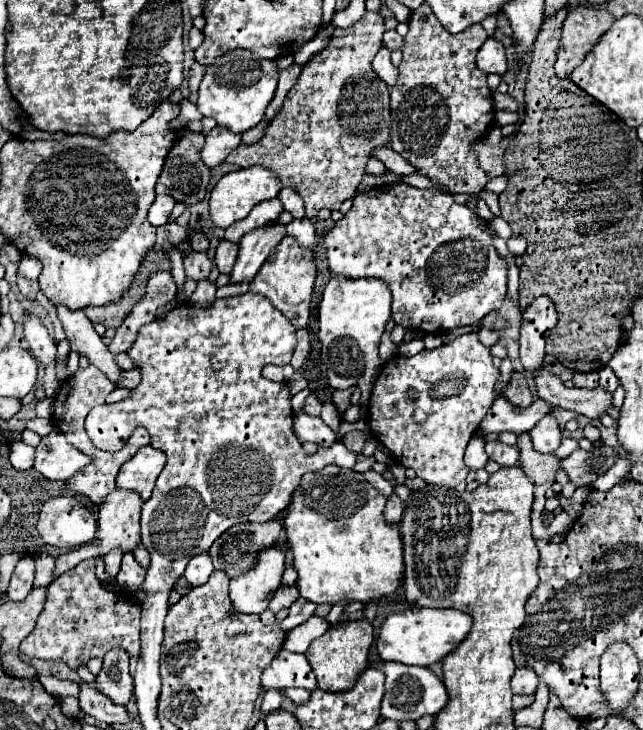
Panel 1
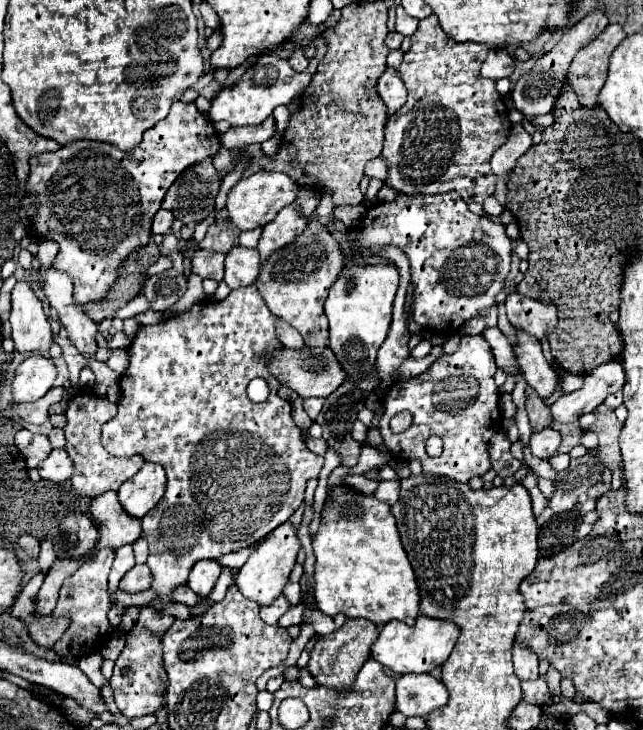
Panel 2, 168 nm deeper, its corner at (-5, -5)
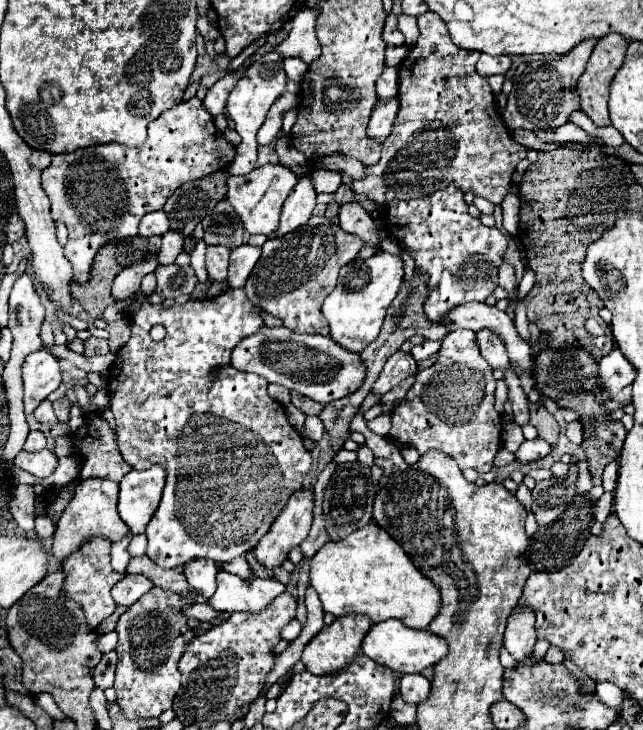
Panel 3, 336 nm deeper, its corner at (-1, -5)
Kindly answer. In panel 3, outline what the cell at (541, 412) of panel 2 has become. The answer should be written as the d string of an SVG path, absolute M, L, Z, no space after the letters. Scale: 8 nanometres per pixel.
M529 403L529 411L531 411L531 419L529 423L539 431L539 437L551 445L557 443L557 435L559 435L559 425L553 419L551 413L547 413L547 409L541 403Z

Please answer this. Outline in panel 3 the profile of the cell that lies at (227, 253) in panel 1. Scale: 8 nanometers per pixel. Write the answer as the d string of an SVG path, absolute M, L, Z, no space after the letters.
M241 245L231 251L231 263L229 263L229 275L227 275L229 287L243 287L245 285L259 255L261 255L261 249L251 247L251 245Z

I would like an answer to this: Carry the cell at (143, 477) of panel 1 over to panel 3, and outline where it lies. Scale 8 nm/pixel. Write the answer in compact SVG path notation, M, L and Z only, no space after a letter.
M159 465L145 471L131 469L119 485L119 515L133 535L143 533L161 501L165 471Z

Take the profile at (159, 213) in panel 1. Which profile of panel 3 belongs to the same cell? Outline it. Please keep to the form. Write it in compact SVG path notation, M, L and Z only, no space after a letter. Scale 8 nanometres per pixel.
M151 211L139 223L139 235L143 235L143 237L165 235L167 231L169 231L169 223L167 223L165 211Z

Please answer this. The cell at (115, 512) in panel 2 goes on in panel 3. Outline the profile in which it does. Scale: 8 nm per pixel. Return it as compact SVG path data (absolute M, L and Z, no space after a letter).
M101 479L83 481L77 487L67 509L63 511L63 515L57 521L57 529L53 533L51 557L67 559L67 555L79 551L79 547L89 537L105 537L105 533L111 543L121 541L129 533L129 527L121 521L121 517L117 513L117 493L119 493L119 483L115 483L115 481L101 481Z

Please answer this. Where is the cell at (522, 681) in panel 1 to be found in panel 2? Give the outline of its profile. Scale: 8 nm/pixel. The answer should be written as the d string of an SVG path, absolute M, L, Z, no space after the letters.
M515 641L515 645L513 645L513 663L515 663L515 675L521 681L539 677L537 655L533 653L533 649L529 649L527 645L523 645L519 641Z

